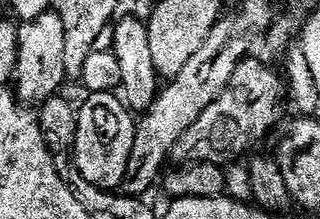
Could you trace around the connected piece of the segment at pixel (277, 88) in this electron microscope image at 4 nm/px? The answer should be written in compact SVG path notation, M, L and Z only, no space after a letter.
M255 55L244 57L237 71L233 71L233 79L229 79L225 91L221 91L221 95L201 111L197 123L177 139L170 160L176 161L174 164L179 167L197 163L226 167L246 158L252 152L250 149L274 127L279 104L284 104L285 81L278 75L265 62L258 61Z

